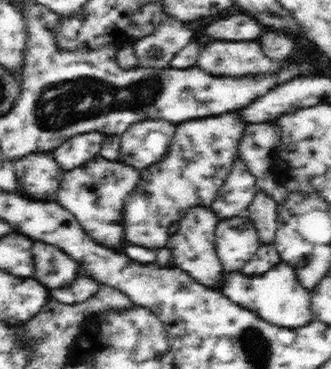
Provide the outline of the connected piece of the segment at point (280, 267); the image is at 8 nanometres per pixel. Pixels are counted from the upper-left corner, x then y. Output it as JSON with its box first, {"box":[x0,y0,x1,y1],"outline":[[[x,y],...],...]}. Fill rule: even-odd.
{"box":[219,260,314,329],"outline":[[[283,260],[260,276],[245,276],[241,271],[225,270],[219,292],[233,300],[235,304],[250,309],[255,315],[277,327],[295,329],[305,327],[314,321],[310,310],[310,292],[301,286],[293,267]]]}

